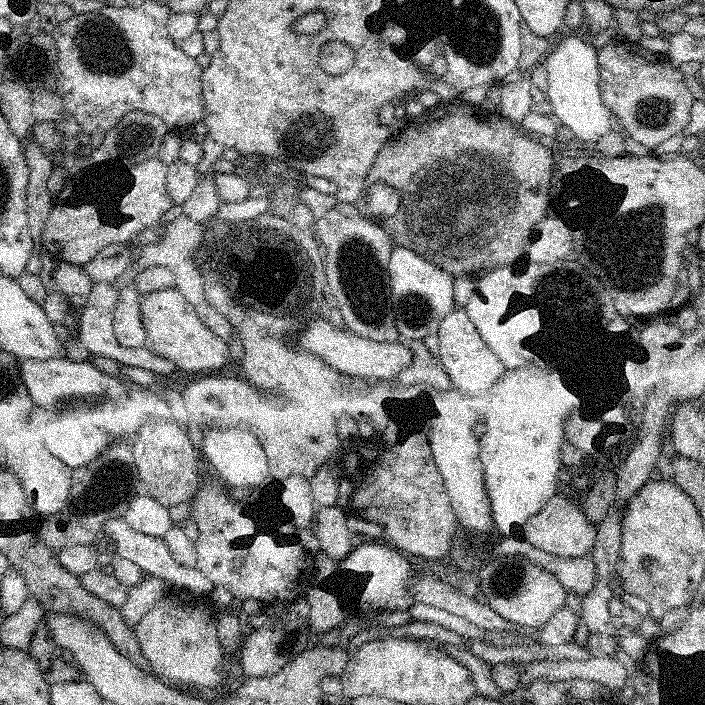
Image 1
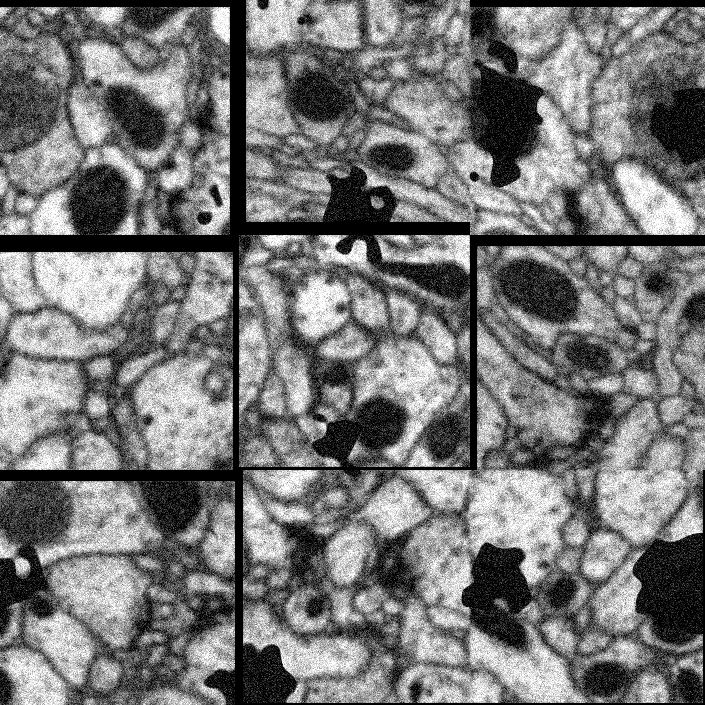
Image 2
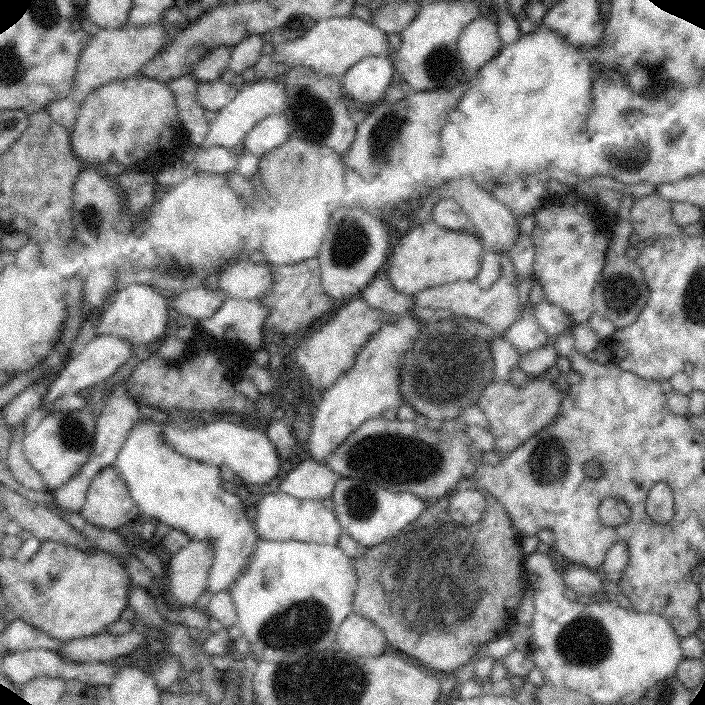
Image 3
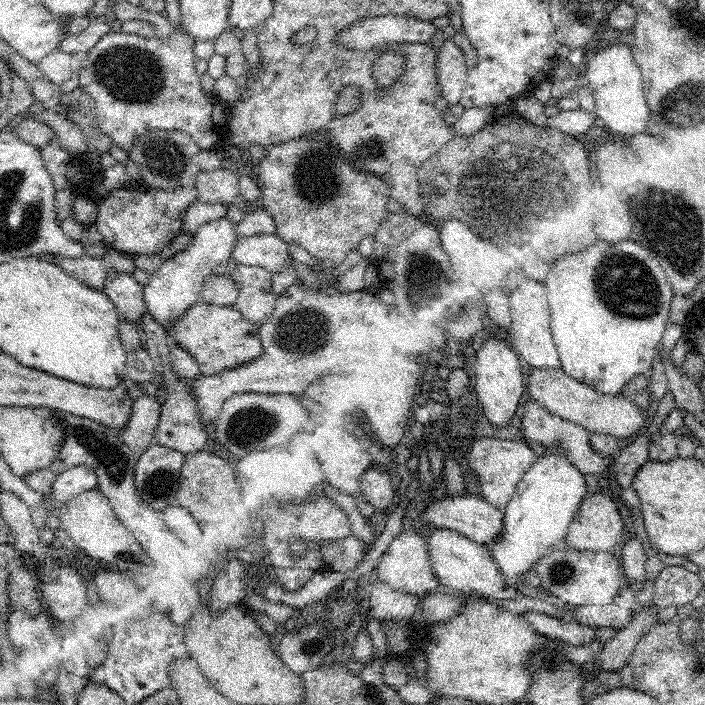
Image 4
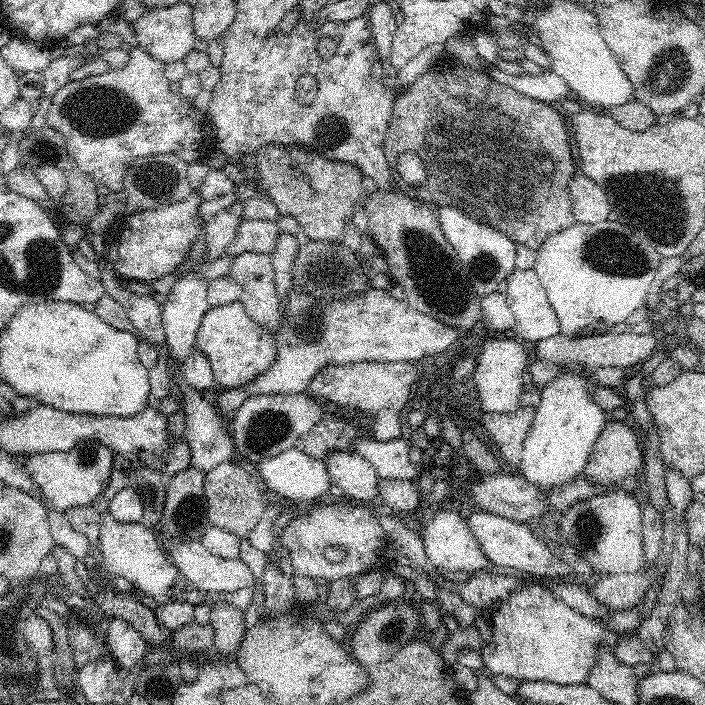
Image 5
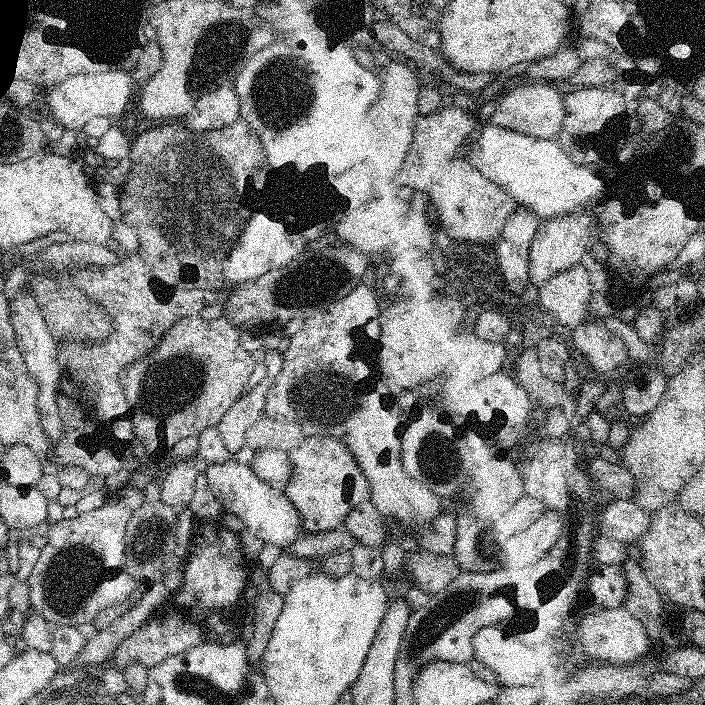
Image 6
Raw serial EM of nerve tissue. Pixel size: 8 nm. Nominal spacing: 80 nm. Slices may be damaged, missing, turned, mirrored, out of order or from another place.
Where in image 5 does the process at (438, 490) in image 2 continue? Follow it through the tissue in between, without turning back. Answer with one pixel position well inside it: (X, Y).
(501, 542)

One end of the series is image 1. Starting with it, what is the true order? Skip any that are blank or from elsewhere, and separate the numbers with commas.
1, 3, 5, 4, 6, 2

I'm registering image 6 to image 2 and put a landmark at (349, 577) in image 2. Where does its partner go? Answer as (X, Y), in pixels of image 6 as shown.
(626, 348)

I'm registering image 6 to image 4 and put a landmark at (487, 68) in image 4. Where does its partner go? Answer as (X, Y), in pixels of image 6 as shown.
(63, 217)

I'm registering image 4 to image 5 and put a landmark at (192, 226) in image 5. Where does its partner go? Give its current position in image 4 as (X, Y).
(192, 219)

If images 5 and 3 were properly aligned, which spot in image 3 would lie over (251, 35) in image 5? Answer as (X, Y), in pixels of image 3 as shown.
(680, 457)

